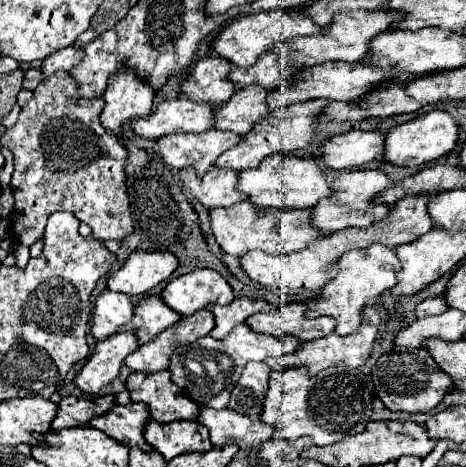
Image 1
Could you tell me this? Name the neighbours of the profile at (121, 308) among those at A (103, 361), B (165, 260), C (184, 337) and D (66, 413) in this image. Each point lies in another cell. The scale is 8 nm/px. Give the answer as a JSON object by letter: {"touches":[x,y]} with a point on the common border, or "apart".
{"A":{"touches":[109,336]},"B":{"touches":[119,292]},"C":"apart","D":"apart"}

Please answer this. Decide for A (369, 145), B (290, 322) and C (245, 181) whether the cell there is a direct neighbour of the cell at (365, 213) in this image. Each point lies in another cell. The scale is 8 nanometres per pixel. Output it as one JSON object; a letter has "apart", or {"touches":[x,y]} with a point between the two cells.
{"A":{"touches":[350,170]},"B":"apart","C":{"touches":[328,196]}}

